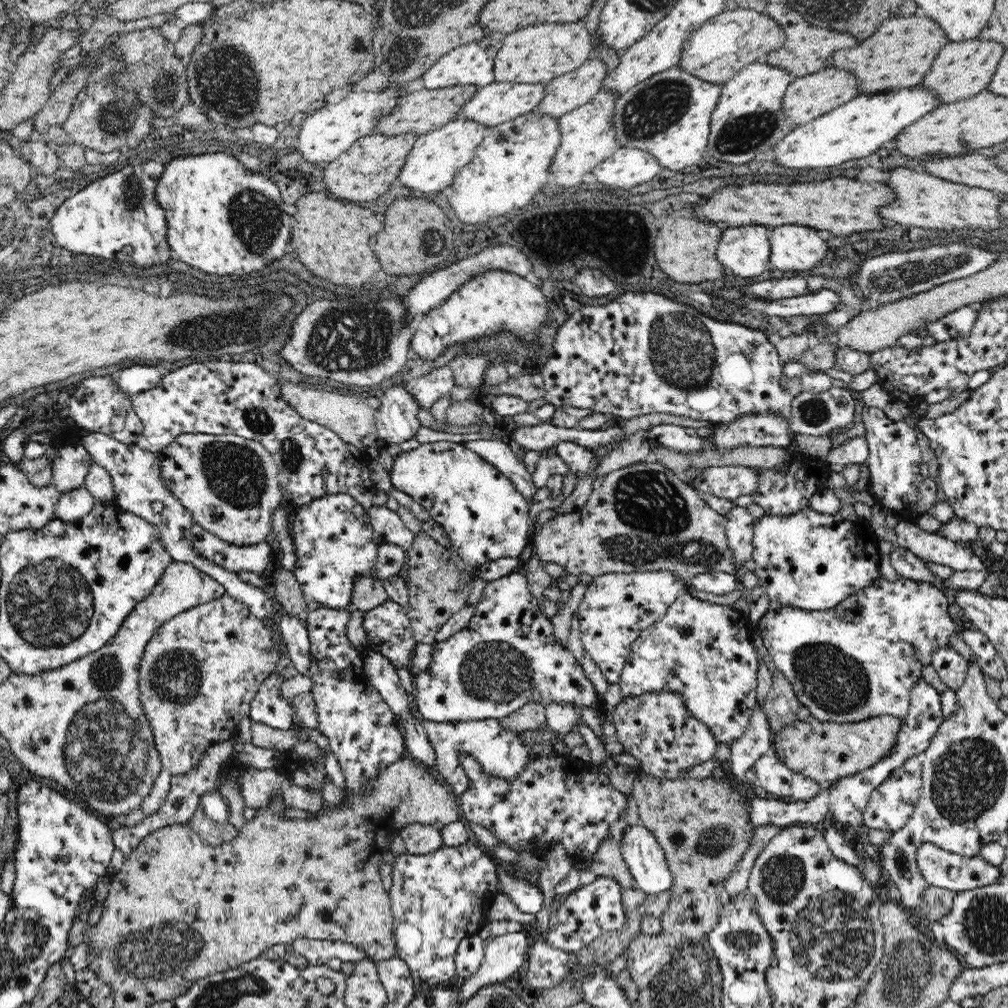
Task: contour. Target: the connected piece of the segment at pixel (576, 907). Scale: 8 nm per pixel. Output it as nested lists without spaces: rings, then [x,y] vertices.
[[[609,876],[598,877],[591,884],[582,885],[561,898],[557,910],[558,921],[554,930],[543,934],[544,940],[554,948],[578,952],[598,936],[624,924],[626,914],[622,911],[620,899],[620,884]]]

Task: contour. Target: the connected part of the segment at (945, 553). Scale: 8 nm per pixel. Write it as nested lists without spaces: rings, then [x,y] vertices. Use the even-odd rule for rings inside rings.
[[[902,520],[895,528],[896,545],[918,556],[926,563],[949,566],[954,571],[987,570],[973,550],[940,533],[932,534],[914,522]]]

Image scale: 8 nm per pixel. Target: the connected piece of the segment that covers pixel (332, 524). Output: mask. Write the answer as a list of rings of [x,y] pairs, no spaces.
[[[332,493],[296,506],[292,531],[298,563],[293,573],[306,598],[314,598],[323,607],[336,610],[352,610],[353,591],[356,584],[364,578],[375,576],[379,545],[374,542],[374,527],[368,511],[358,503],[356,497],[348,493]]]

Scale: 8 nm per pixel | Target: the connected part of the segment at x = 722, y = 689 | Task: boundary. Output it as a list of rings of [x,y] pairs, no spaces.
[[[681,595],[660,621],[640,632],[631,644],[620,685],[624,698],[647,693],[672,692],[682,697],[684,707],[705,724],[716,744],[731,745],[748,728],[757,707],[756,687],[760,656],[751,638],[749,616],[730,606],[712,604]]]

